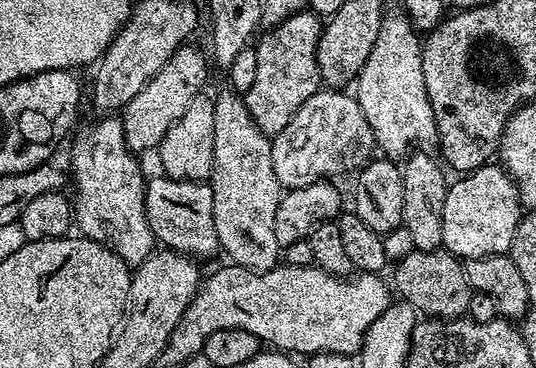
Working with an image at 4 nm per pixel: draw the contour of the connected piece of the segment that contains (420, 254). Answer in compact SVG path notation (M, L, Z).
M444 249L418 251L396 260L396 269L391 278L394 290L414 311L431 319L460 319L469 310L474 290L465 276L465 265L457 256Z

